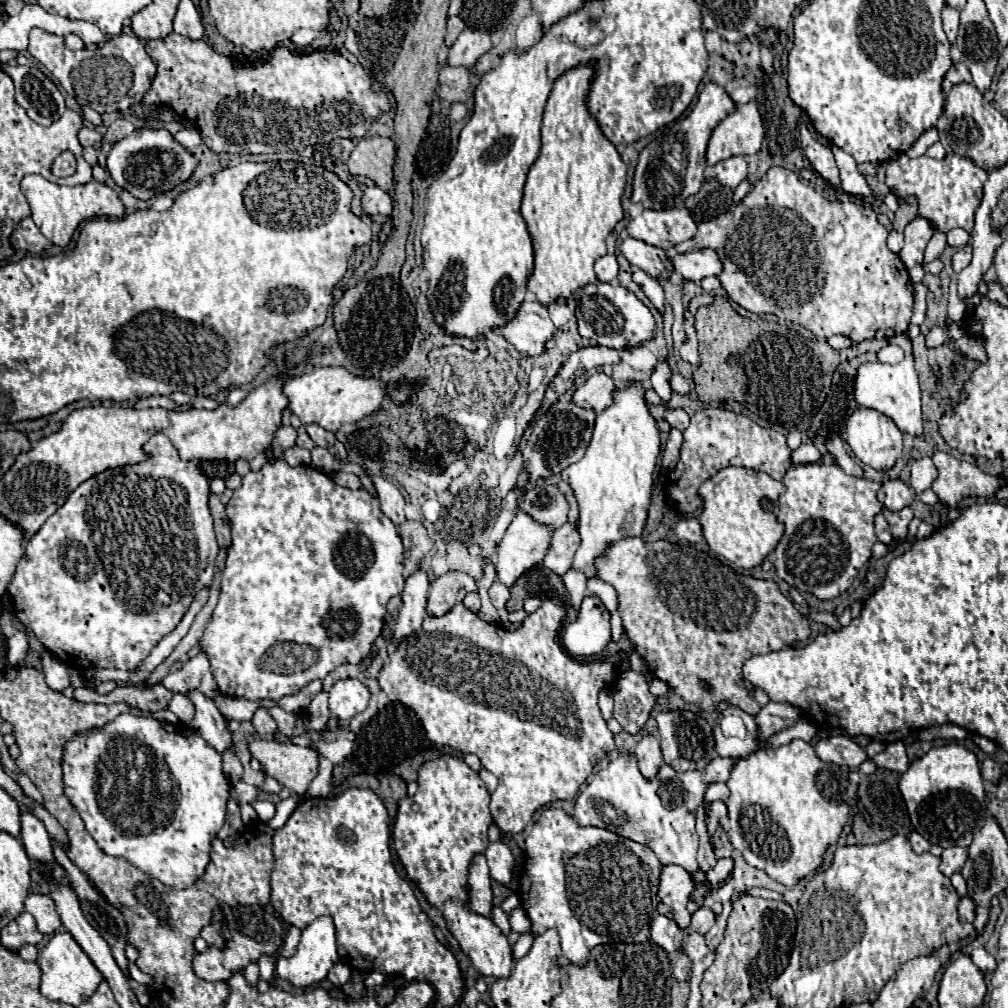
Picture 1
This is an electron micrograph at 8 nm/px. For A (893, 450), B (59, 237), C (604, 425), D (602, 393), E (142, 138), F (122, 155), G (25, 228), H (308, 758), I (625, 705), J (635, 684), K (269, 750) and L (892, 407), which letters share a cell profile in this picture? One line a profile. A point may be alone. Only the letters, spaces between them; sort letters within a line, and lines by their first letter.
A
B
C
D
E F
G
H K
I J
L

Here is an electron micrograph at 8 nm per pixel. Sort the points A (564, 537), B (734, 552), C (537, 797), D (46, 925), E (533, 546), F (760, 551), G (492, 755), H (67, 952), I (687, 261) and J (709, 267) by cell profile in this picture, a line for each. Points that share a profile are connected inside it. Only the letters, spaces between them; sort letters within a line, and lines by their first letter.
A
B F
C G
D
E
H
I J

